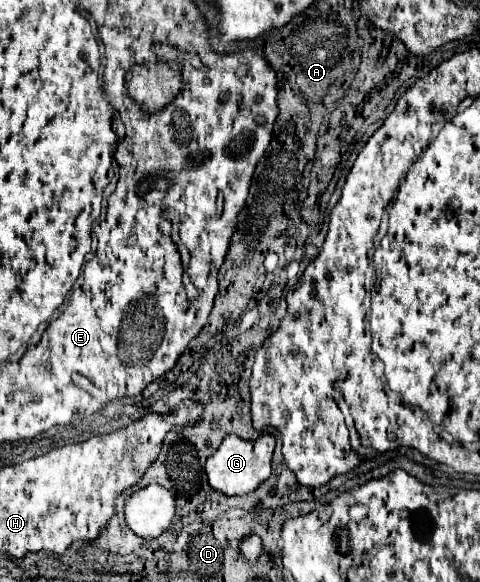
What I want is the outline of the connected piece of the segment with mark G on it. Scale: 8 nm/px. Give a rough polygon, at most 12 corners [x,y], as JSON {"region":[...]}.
{"region":[[226,436],[206,460],[216,492],[244,496],[270,476],[274,438]]}

